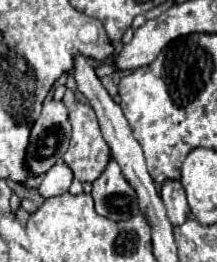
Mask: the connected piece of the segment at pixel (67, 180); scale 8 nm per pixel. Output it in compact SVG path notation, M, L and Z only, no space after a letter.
M58 163L58 165L54 165L54 167L44 175L44 181L42 181L42 185L40 185L38 191L40 191L40 195L42 195L44 199L50 199L50 197L58 197L58 195L66 193L68 187L70 187L70 183L72 183L72 173L70 173L70 169L66 169L66 165Z

